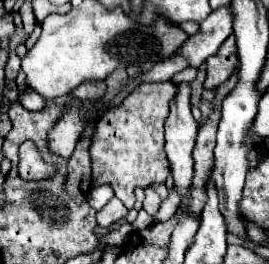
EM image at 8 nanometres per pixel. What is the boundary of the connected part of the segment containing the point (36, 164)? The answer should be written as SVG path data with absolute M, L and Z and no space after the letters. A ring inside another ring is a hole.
M23 142L20 146L18 171L25 180L43 180L51 178L57 172L57 168L41 158L35 142Z

